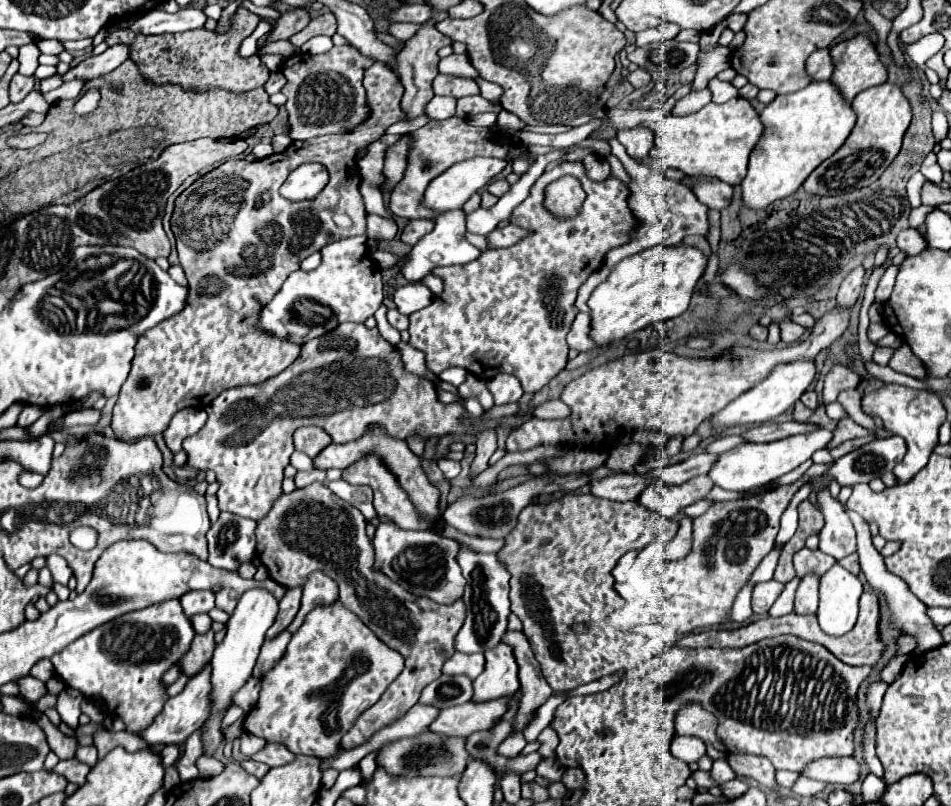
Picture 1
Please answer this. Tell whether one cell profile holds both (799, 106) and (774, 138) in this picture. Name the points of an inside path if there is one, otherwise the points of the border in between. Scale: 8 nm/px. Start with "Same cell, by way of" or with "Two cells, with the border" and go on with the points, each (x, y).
Same cell, by way of (790, 125)

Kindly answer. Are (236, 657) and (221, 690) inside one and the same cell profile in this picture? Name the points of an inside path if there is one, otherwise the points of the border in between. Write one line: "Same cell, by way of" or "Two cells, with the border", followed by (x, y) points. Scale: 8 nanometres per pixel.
Same cell, by way of (234, 674)

